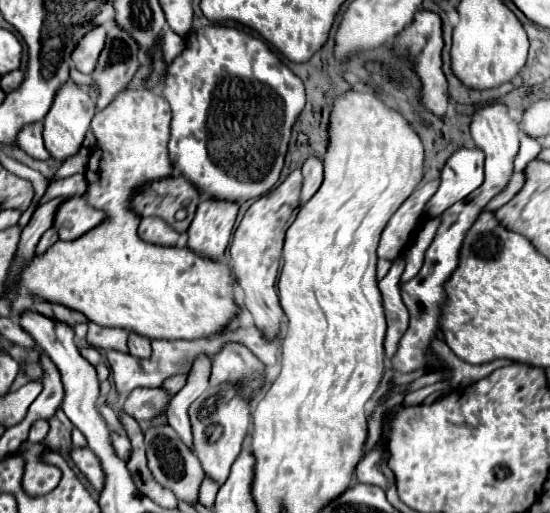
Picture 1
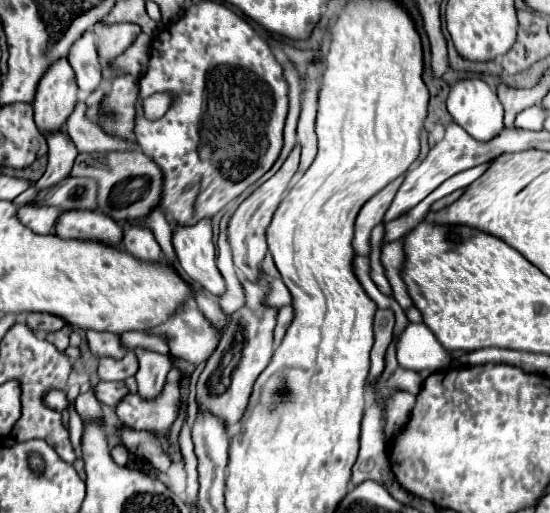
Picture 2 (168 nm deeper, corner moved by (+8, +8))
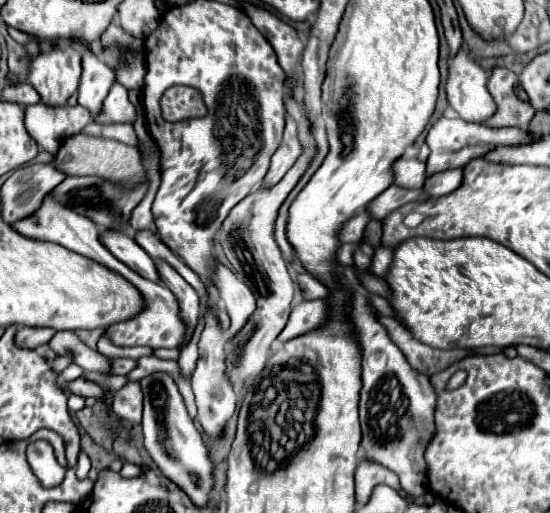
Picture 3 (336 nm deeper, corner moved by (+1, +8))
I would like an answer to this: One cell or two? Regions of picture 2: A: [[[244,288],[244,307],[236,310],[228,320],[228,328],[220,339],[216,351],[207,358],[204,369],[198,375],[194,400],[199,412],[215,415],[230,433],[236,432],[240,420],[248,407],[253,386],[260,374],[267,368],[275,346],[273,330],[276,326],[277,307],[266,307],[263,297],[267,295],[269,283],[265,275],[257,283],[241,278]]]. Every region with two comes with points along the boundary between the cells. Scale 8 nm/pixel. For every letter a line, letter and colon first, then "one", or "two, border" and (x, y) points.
A: one

